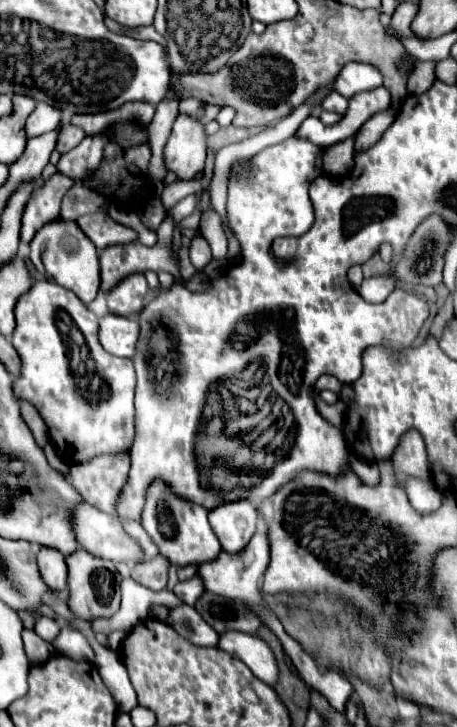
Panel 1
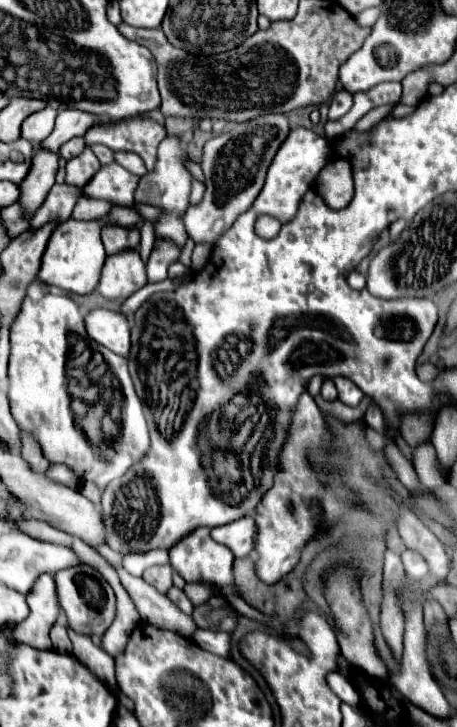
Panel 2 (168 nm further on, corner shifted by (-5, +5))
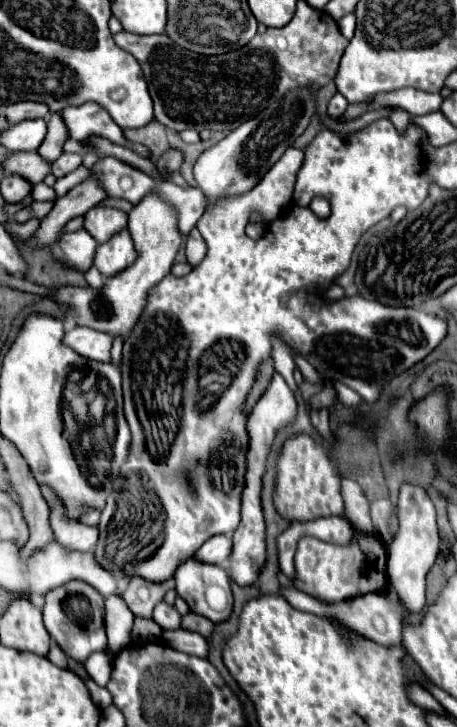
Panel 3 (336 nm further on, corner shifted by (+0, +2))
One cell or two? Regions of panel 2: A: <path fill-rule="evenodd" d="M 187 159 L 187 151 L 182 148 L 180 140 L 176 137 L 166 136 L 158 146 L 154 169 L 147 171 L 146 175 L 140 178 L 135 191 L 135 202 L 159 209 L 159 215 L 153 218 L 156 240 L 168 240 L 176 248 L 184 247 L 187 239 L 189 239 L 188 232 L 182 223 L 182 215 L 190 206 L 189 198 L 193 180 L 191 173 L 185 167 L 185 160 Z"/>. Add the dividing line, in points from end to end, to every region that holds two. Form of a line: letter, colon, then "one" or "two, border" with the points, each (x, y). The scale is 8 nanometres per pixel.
A: one

